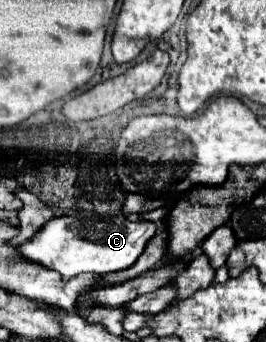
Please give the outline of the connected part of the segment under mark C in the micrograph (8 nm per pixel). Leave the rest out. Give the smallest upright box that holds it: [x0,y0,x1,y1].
[20,216,156,278]

